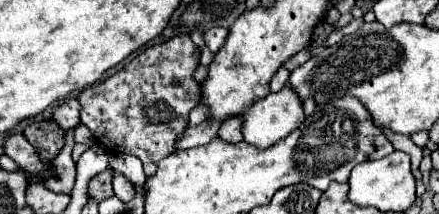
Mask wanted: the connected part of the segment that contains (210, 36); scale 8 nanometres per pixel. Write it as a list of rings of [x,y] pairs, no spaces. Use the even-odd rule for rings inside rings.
[[[212,27],[204,33],[204,41],[206,41],[206,47],[212,51],[212,53],[218,53],[218,49],[224,45],[228,37],[228,29],[226,27]]]

